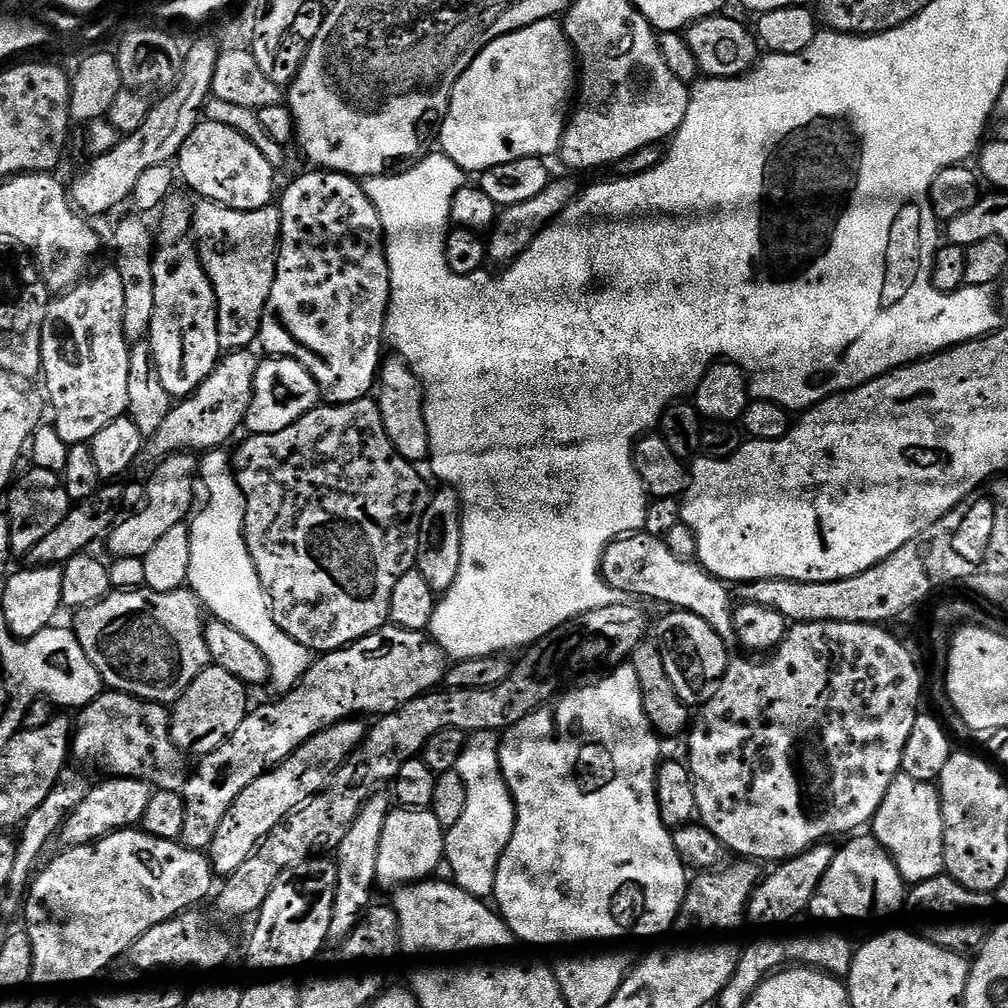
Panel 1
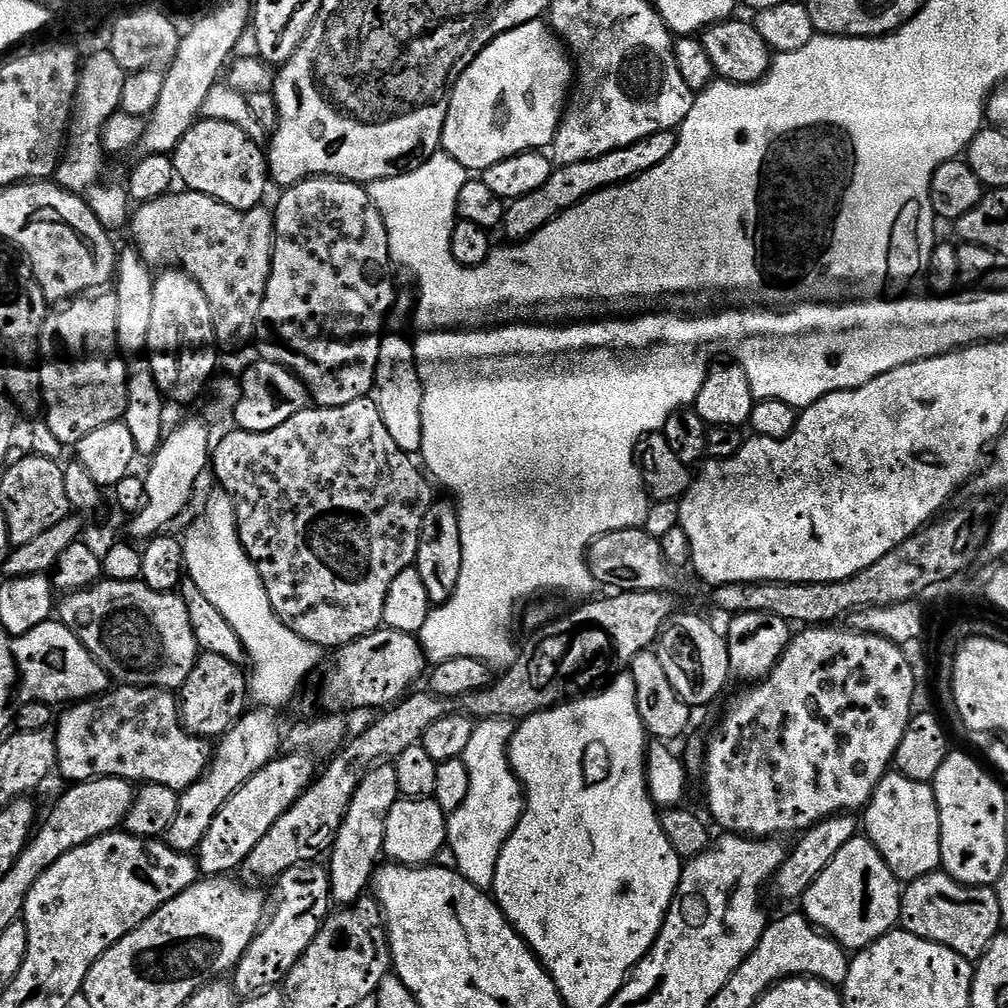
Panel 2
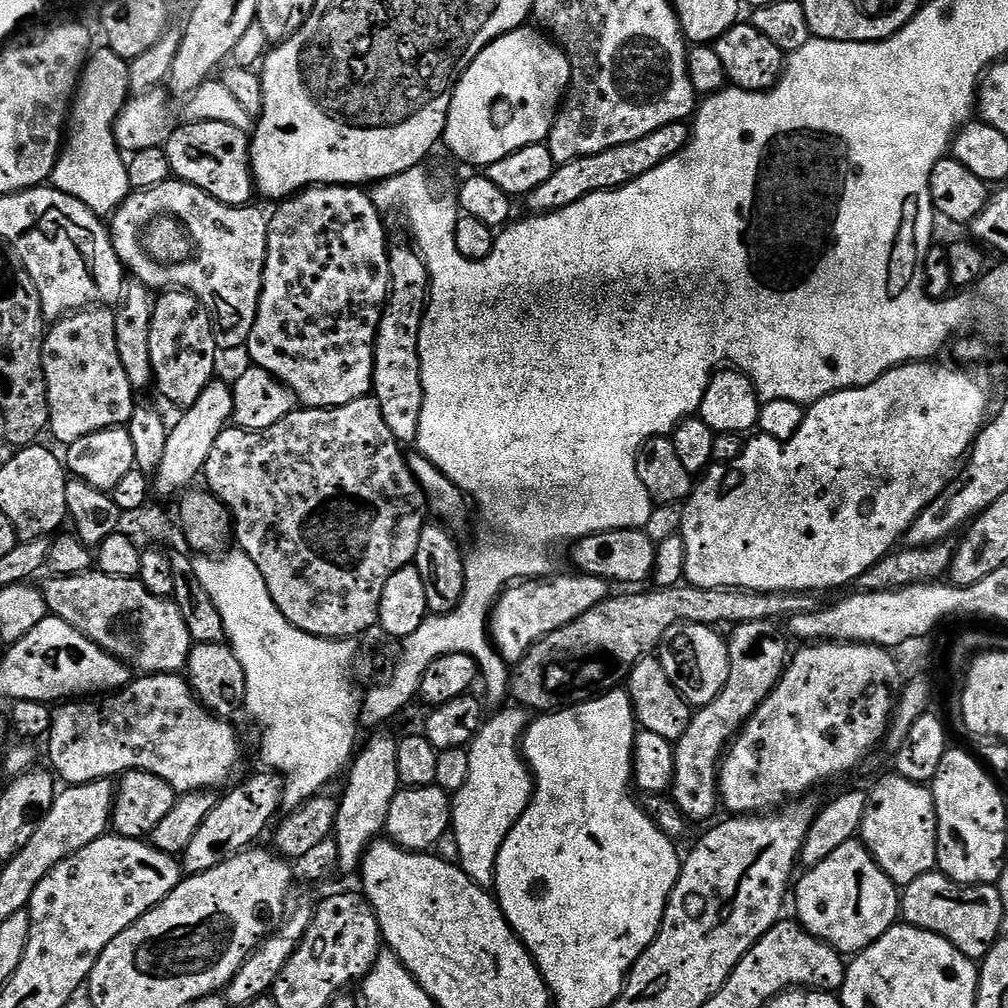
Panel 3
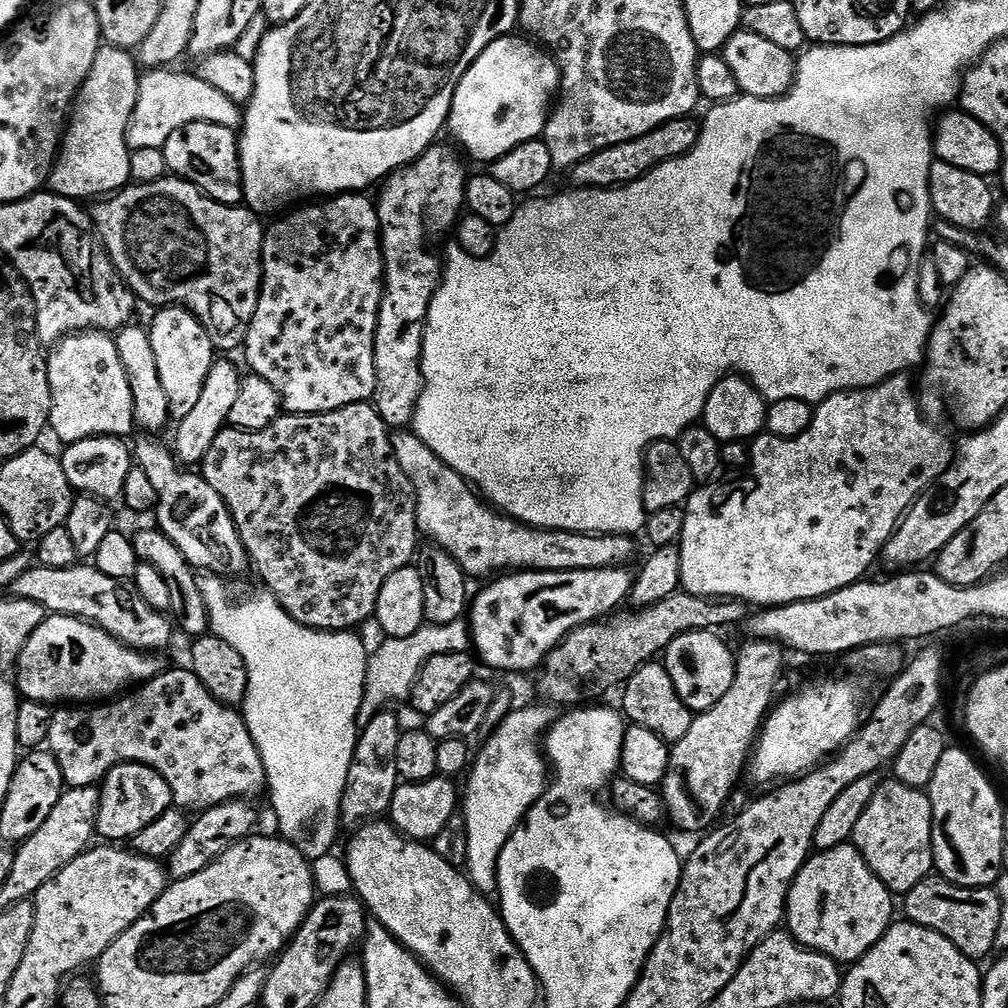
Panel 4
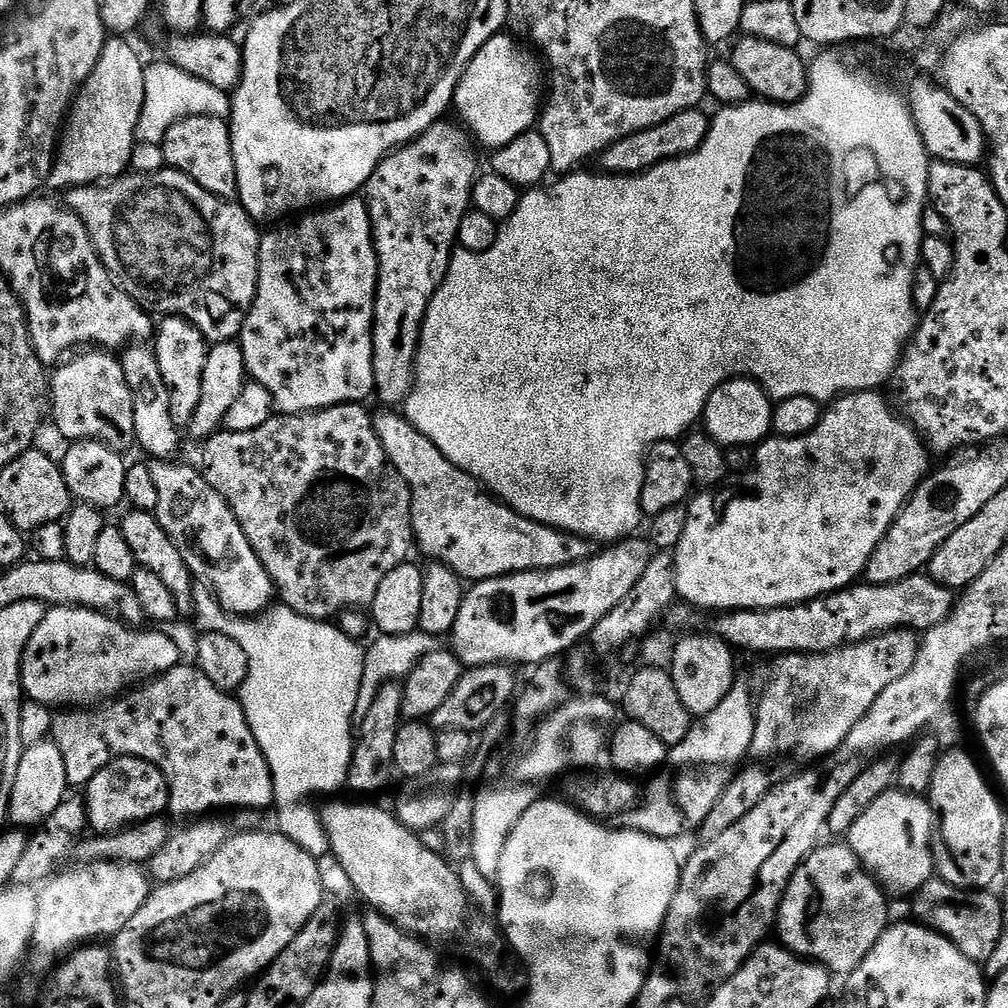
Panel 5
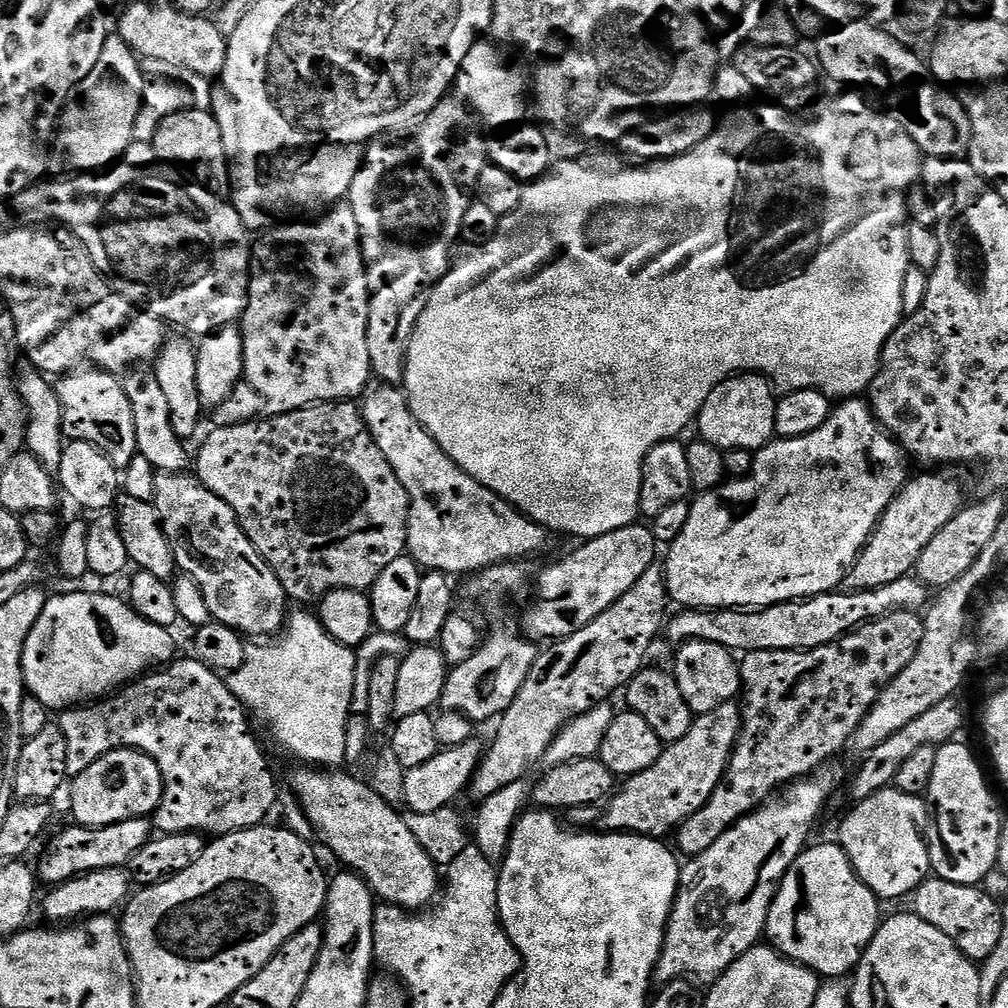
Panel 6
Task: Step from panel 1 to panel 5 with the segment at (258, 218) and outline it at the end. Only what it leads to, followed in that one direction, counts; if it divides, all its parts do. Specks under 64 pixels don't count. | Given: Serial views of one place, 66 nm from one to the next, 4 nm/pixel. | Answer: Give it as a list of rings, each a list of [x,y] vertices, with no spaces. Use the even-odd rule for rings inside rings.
[[[167,166],[161,172],[146,174],[145,176],[125,174],[111,181],[107,186],[87,184],[85,188],[69,188],[66,196],[68,196],[66,207],[75,212],[76,217],[86,226],[92,239],[92,245],[95,246],[96,253],[99,254],[106,270],[116,280],[117,286],[126,294],[130,294],[130,298],[134,298],[137,304],[143,306],[149,313],[157,314],[156,312],[160,312],[161,317],[181,316],[183,320],[189,320],[201,332],[209,345],[226,344],[239,337],[258,290],[260,238],[262,235],[261,229],[256,229],[259,228],[257,221],[253,220],[247,210],[240,207],[239,203],[222,200],[219,196],[202,190],[202,186],[198,186],[198,182],[194,182],[186,174]]]

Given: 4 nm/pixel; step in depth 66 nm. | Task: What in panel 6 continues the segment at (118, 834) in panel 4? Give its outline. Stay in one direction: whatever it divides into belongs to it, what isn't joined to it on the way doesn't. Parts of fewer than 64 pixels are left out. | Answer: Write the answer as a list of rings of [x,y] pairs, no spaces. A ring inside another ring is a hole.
[[[113,748],[97,756],[100,757],[93,764],[88,764],[85,768],[83,765],[71,777],[72,816],[76,819],[73,821],[82,828],[105,828],[134,818],[151,817],[164,793],[164,779],[158,770],[158,762],[154,762],[154,758],[144,752],[137,752],[135,748]]]

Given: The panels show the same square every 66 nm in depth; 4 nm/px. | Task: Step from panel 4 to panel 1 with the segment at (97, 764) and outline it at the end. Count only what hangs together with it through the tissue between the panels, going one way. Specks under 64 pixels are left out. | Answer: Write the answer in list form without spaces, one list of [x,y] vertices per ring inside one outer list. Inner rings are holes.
[[[101,691],[94,702],[75,713],[70,752],[75,759],[101,764],[113,777],[144,780],[162,792],[180,792],[190,775],[185,753],[172,741],[169,709],[125,692]]]

